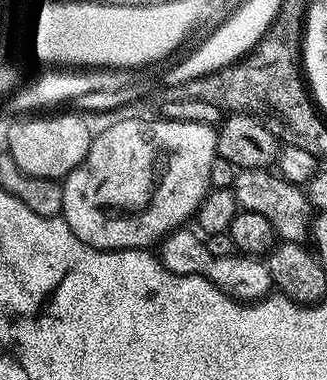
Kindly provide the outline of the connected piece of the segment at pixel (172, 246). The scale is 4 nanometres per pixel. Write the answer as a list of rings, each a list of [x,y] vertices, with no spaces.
[[[189,230],[172,231],[170,235],[166,235],[161,240],[159,260],[166,270],[175,275],[202,275],[216,284],[221,291],[226,291],[229,295],[242,301],[256,301],[264,299],[266,295],[270,294],[273,282],[264,261],[240,253],[231,257],[211,257],[211,253],[207,253],[205,239],[196,230]]]

